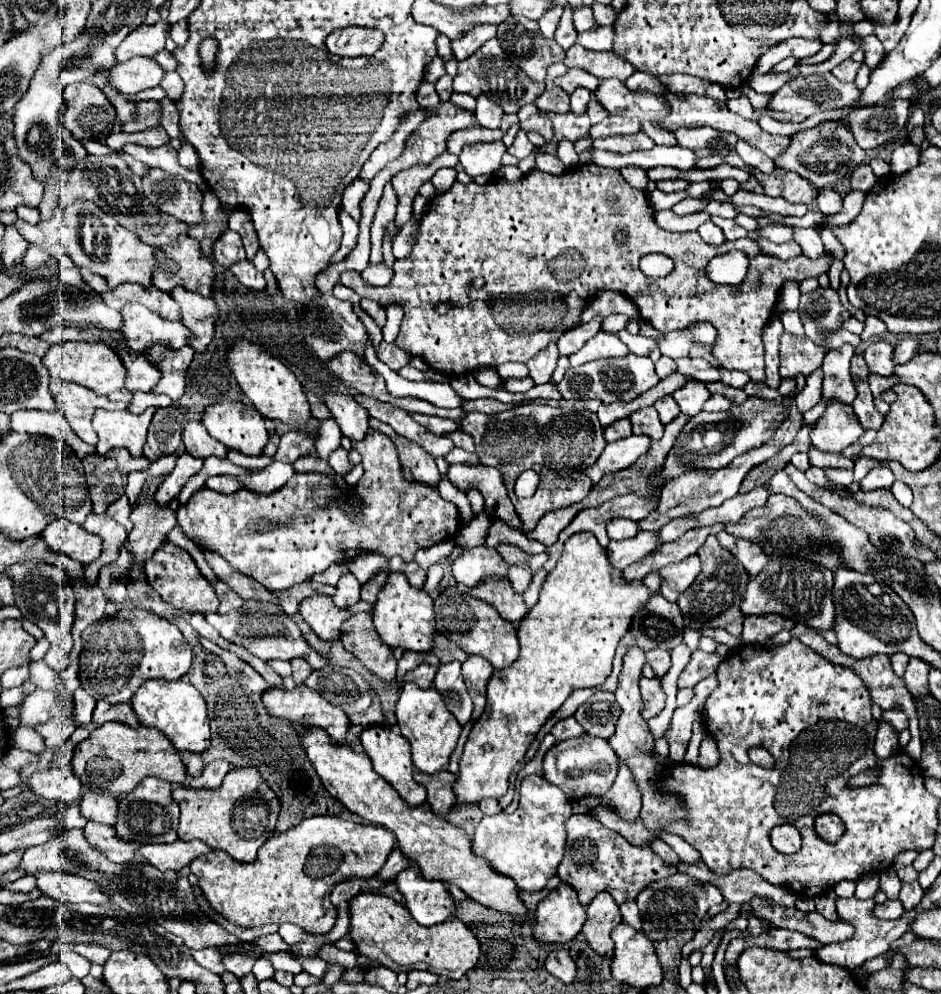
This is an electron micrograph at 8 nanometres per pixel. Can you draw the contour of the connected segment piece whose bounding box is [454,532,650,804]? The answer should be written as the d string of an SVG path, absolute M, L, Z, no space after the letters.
M590 532L574 534L564 542L562 556L556 568L548 574L538 604L518 622L518 660L506 670L496 670L488 682L488 710L478 722L474 722L460 760L460 774L454 784L456 804L478 804L482 798L502 798L506 794L514 766L524 758L542 724L574 690L598 686L608 678L614 650L630 628L634 612L638 612L640 604L648 598L650 592L642 582L626 582L622 580L622 572L610 568L604 548L600 548Z

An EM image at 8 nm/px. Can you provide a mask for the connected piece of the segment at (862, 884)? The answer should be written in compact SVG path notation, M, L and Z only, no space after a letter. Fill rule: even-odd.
M870 873L867 874L866 876L862 876L858 880L858 884L856 882L856 889L854 895L856 898L860 900L865 900L874 897L878 889L879 889L879 874Z

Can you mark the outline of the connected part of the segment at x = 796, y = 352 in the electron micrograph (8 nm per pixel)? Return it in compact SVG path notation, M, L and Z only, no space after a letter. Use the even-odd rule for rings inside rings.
M784 332L780 336L780 374L796 376L796 374L812 374L822 366L826 350L814 344L808 336L794 336Z

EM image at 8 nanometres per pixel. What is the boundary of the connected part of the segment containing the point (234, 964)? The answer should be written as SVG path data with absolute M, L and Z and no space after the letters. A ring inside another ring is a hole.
M238 946L238 948L232 950L232 954L224 954L224 956L222 956L224 968L226 968L228 972L236 974L238 978L246 976L246 974L252 970L254 962L256 962L256 956L248 956L248 954L242 954L242 952L246 952L246 950L244 950L242 946Z

